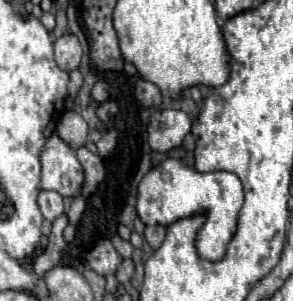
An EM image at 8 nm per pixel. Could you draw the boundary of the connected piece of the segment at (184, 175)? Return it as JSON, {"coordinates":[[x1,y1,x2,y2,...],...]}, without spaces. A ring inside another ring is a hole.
{"coordinates":[[176,158,164,160,160,166,152,168,138,186,138,204,136,212,146,226,168,226,176,220,190,216,204,216,206,222,196,234,198,256,210,262,224,258,226,246,236,232,238,212,244,202,242,182,232,172,198,172,190,166,184,166]]}

